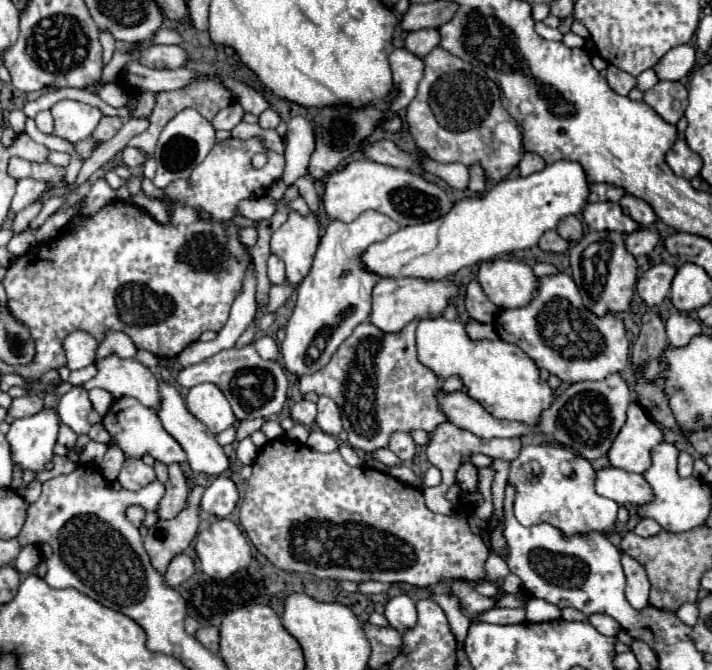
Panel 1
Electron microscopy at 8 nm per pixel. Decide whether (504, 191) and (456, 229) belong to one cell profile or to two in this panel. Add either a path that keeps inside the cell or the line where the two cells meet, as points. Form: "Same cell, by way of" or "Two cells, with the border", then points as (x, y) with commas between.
Same cell, by way of (482, 212)

